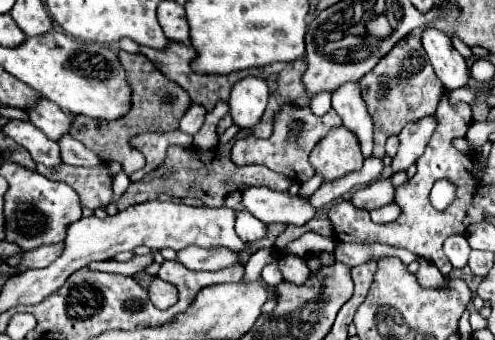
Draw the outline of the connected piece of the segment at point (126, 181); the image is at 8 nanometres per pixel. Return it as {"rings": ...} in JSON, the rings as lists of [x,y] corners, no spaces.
{"rings":[[[124,171],[119,172],[113,180],[112,189],[113,189],[113,200],[118,200],[123,193],[127,190],[127,187],[131,184],[129,177],[125,174]]]}

